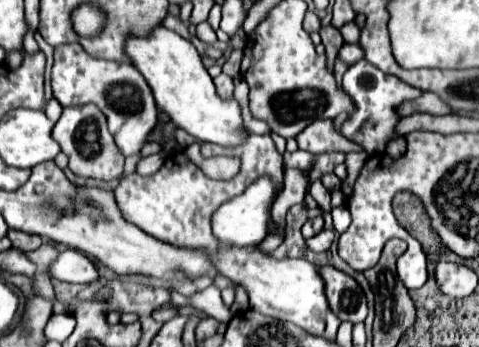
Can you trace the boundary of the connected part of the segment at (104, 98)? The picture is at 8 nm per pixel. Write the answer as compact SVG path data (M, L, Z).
M78 43L60 45L54 49L52 65L52 97L62 107L94 103L108 119L108 127L116 145L124 155L140 153L146 135L158 119L154 95L144 77L130 63L114 63L88 55Z

